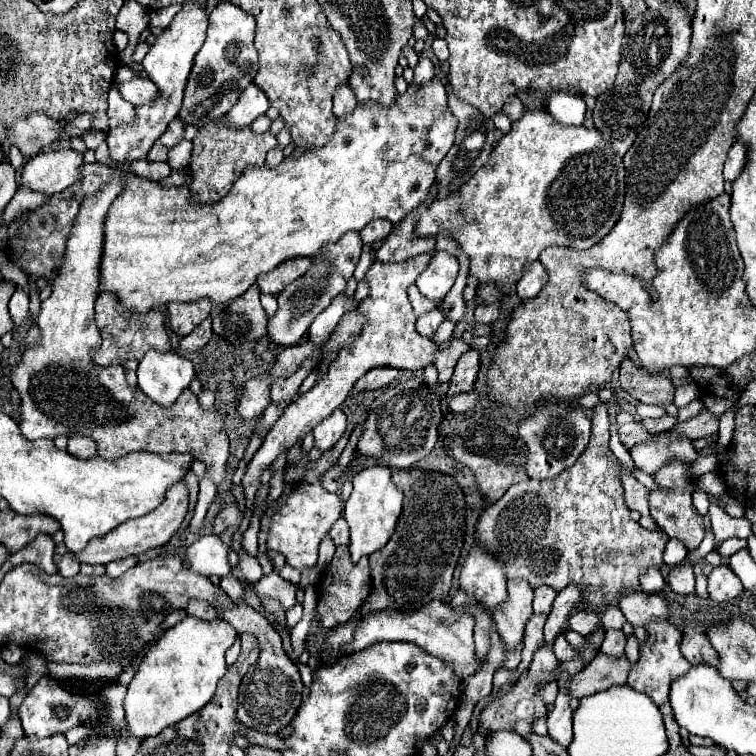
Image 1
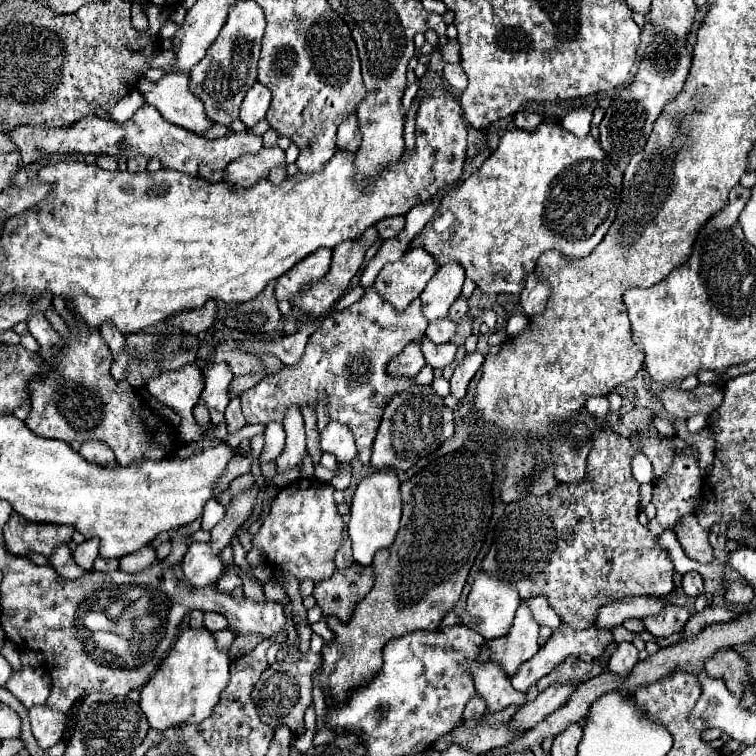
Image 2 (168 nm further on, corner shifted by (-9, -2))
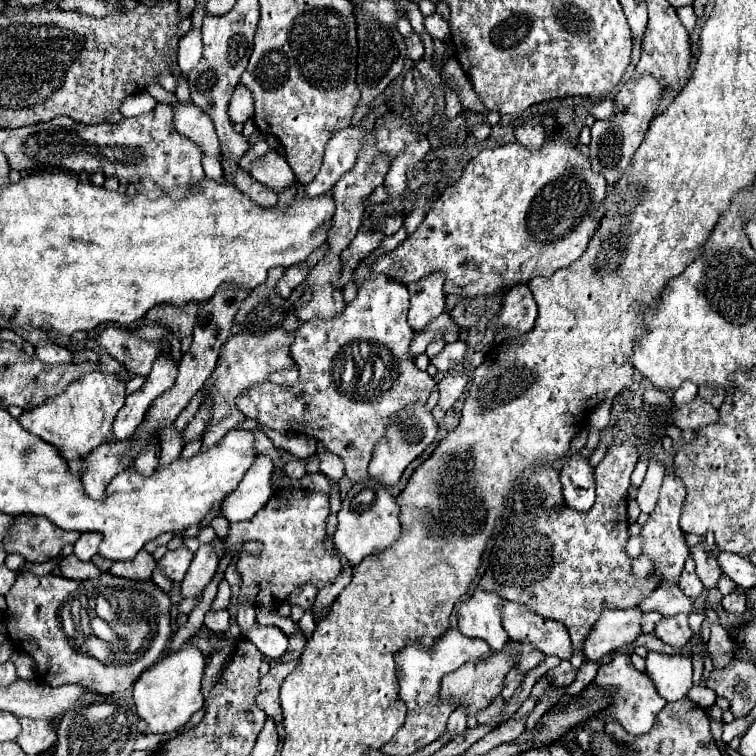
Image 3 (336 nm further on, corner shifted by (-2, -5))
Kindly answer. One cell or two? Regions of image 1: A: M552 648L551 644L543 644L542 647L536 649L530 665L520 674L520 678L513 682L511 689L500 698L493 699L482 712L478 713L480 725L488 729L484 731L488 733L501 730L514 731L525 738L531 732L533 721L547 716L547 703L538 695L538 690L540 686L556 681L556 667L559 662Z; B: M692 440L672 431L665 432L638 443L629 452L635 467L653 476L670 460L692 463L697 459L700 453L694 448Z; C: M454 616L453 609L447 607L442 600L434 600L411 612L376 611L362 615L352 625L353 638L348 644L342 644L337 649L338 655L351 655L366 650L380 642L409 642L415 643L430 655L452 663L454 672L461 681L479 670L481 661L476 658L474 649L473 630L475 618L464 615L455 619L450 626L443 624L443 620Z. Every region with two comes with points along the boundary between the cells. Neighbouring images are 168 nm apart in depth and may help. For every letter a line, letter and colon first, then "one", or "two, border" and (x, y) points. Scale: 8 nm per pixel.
A: one
B: one
C: one

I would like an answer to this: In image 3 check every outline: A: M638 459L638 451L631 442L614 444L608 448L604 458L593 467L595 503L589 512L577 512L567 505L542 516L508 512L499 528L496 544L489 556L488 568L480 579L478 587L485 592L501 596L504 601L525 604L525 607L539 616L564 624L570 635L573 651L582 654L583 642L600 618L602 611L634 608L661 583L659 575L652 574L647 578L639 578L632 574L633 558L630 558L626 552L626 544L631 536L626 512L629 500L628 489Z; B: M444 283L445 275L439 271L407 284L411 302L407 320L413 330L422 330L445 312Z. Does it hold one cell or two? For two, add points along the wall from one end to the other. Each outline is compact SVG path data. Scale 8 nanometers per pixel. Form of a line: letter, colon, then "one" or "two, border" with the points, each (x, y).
A: one
B: one

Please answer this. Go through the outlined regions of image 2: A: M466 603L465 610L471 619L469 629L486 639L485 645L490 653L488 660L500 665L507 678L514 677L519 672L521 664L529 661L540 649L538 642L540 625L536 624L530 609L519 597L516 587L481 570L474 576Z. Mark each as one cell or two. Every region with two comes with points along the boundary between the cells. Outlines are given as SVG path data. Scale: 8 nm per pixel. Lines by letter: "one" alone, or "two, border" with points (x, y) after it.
A: two, border (522, 600), (516, 608), (508, 631), (501, 636), (486, 640)

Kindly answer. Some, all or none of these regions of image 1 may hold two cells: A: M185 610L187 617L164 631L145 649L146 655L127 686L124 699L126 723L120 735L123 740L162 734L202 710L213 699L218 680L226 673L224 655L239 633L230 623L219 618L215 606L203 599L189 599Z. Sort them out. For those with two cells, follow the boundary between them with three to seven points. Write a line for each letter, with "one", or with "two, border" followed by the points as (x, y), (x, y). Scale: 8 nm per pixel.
A: two, border (187, 615), (190, 614), (200, 618), (219, 618)

